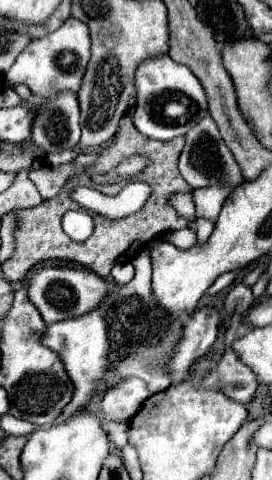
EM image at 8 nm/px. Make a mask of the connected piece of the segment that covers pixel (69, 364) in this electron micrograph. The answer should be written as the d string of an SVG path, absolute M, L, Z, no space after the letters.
M141 247L135 257L135 277L127 285L111 283L109 293L99 307L81 317L51 323L47 327L47 333L43 335L45 345L59 353L61 361L65 363L67 375L73 379L75 385L73 399L69 407L65 407L57 423L65 421L81 407L89 407L91 411L97 411L97 415L101 415L101 395L105 393L105 387L113 387L117 379L141 377L147 383L151 395L167 389L171 383L169 379L165 379L163 363L165 355L169 355L169 347L177 343L181 327L181 319L165 315L165 311L161 311L161 307L153 303L149 247Z

